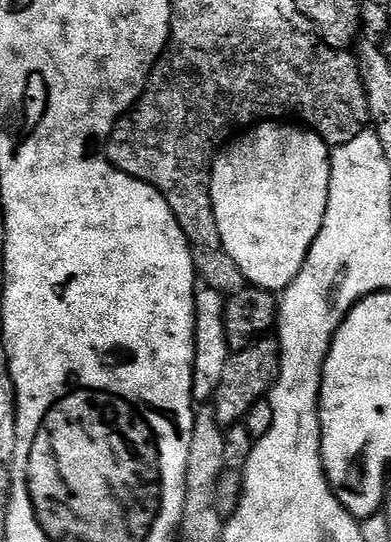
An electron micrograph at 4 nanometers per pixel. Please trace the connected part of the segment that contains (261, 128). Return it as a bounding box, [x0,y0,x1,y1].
[211,119,331,291]

